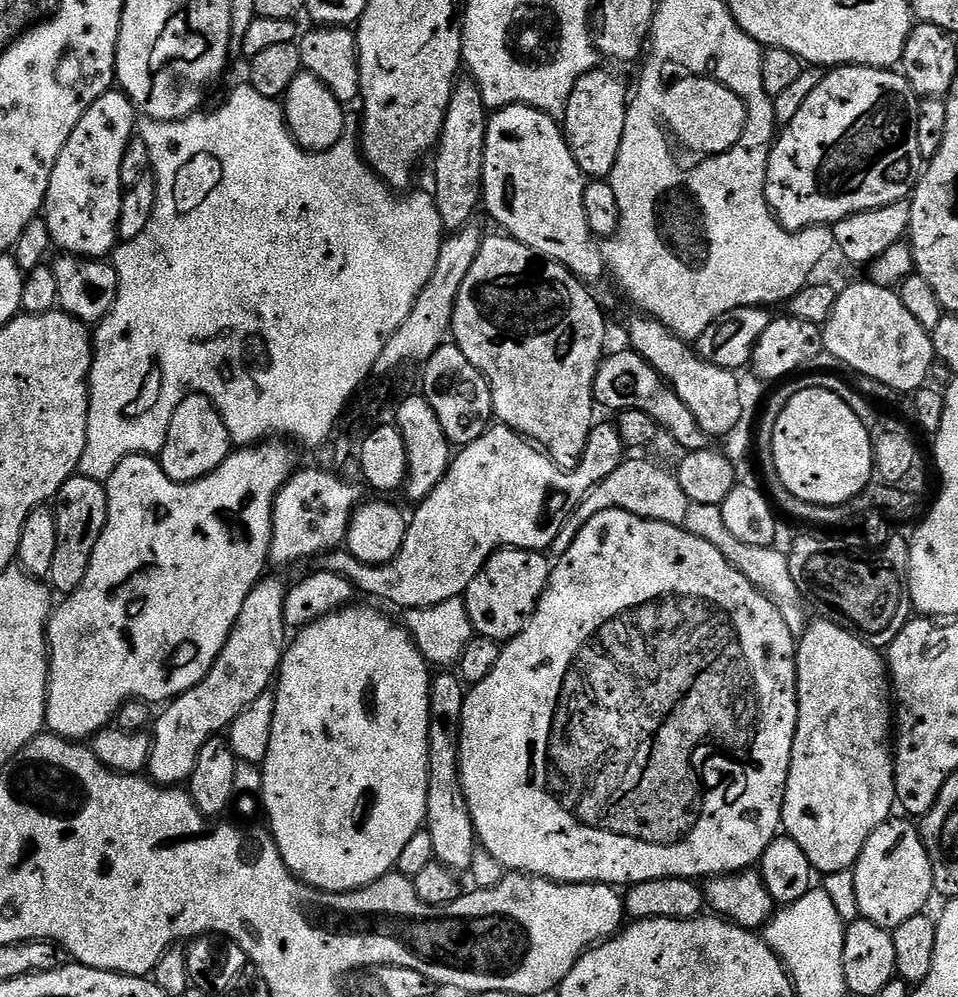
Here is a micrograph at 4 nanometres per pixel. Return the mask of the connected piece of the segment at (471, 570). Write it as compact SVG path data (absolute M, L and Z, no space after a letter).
M608 422L608 424L597 423L593 427L588 445L584 451L584 456L580 460L577 468L571 470L567 468L559 468L548 456L547 452L541 450L537 445L533 444L531 440L526 440L524 437L512 428L503 426L489 426L484 433L482 433L477 440L463 445L453 455L452 460L448 463L448 473L442 478L442 482L438 482L438 486L434 486L432 493L426 499L419 501L415 505L416 513L411 513L408 521L408 529L406 530L406 538L402 542L402 550L398 550L398 554L390 562L385 564L363 564L358 562L358 558L354 558L346 550L337 550L329 552L323 557L322 568L325 572L338 572L340 575L345 576L352 584L353 589L357 593L365 592L368 596L373 596L376 600L385 600L388 604L393 604L394 607L400 608L399 610L407 610L410 608L425 608L426 606L438 606L438 602L446 602L455 596L463 597L464 591L470 586L470 582L474 582L474 578L482 570L485 562L492 557L495 552L499 552L502 548L530 548L533 550L548 550L554 538L558 536L559 530L562 528L562 522L566 518L570 518L570 514L582 502L584 498L604 478L607 478L617 470L618 466L626 459L626 449L622 438L618 434L615 423Z

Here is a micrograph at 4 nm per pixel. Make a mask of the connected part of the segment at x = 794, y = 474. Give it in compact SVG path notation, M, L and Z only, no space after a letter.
M801 387L786 402L774 426L772 453L782 486L802 502L818 506L845 504L861 495L874 480L870 434L854 414L852 404L828 388Z

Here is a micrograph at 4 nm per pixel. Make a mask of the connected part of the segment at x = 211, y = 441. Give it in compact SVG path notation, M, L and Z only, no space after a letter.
M189 394L182 402L178 402L178 410L174 410L174 418L170 418L166 442L158 459L162 470L170 479L185 484L218 470L218 466L222 466L233 448L232 436L226 430L226 422L222 422L218 410L210 400L199 394Z

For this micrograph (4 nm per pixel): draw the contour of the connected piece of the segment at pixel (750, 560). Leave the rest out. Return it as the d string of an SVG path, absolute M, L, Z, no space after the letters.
M691 502L688 511L686 511L683 527L695 537L700 537L703 541L714 546L750 583L773 601L793 635L803 635L808 625L808 617L806 618L804 610L806 602L794 584L793 575L790 574L788 557L782 550L780 552L775 547L746 546L744 543L738 542L738 538L735 538L734 534L731 534L727 529L719 505L716 504Z

